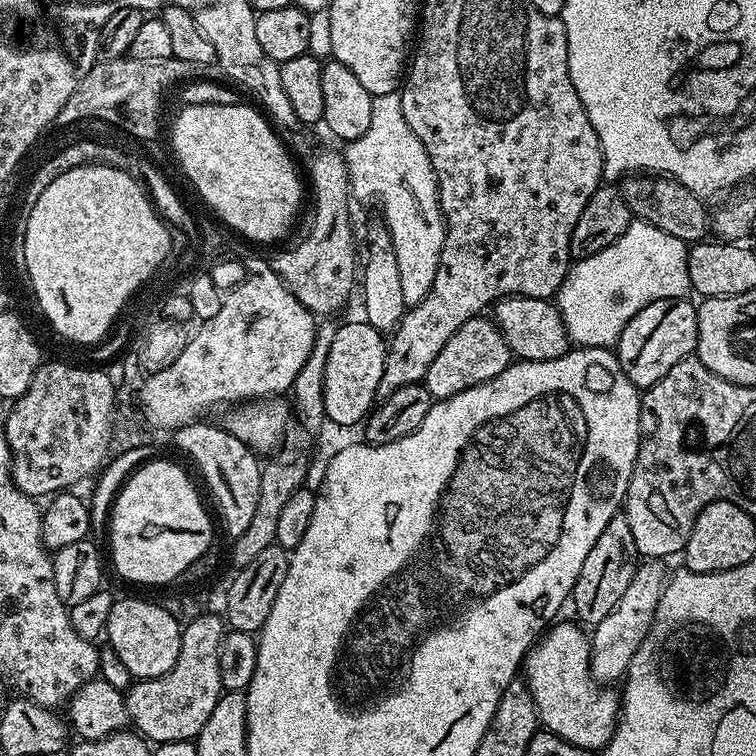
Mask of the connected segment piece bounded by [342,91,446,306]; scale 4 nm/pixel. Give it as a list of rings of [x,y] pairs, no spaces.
[[[399,91],[372,97],[370,127],[362,138],[347,141],[343,145],[342,155],[348,167],[351,195],[355,199],[357,196],[360,200],[376,200],[384,215],[382,223],[388,228],[394,244],[406,304],[420,304],[422,298],[430,294],[434,274],[438,274],[446,225],[430,154],[426,154],[426,146],[418,142],[418,134],[414,134],[406,123]]]

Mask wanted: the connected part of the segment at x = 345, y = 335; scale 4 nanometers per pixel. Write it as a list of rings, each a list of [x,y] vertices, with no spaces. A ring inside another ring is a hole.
[[[363,319],[340,324],[326,356],[324,371],[324,415],[340,428],[348,428],[365,419],[377,403],[378,382],[384,373],[386,340],[382,332]]]

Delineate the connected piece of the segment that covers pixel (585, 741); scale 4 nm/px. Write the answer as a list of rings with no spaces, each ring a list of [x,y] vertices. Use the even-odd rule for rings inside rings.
[[[556,622],[524,658],[522,676],[534,698],[539,723],[558,738],[579,748],[603,749],[620,719],[621,697],[592,679],[588,668],[590,636],[579,623]]]

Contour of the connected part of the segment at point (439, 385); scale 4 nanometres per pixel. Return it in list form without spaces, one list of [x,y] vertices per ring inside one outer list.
[[[481,314],[462,322],[454,334],[450,334],[450,342],[438,350],[438,358],[434,358],[430,370],[426,370],[422,384],[428,389],[433,401],[445,400],[454,394],[462,394],[462,390],[478,386],[506,370],[513,363],[514,357],[506,338],[500,333],[495,319]]]

